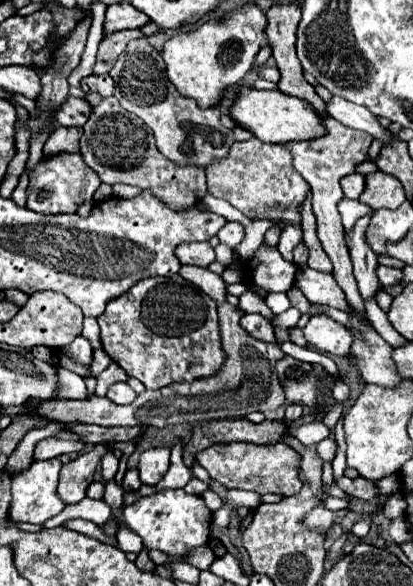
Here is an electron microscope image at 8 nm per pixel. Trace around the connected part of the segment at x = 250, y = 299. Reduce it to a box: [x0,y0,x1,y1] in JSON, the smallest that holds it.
[238,291,274,319]

